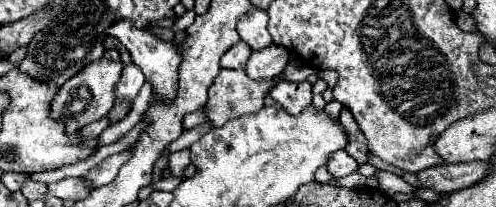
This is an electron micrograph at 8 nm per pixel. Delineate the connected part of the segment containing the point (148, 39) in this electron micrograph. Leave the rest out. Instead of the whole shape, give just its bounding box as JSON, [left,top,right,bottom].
[106,19,180,101]

